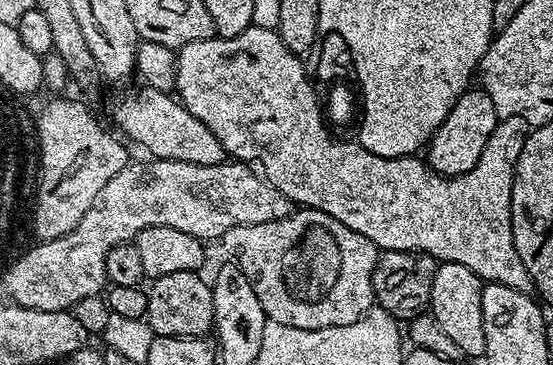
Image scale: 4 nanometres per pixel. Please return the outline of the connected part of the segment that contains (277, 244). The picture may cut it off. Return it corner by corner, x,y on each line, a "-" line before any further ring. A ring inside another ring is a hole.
313,207
293,210
292,214
286,217
266,221
262,225
238,225
223,235
223,243
225,249
233,255
229,256
234,260
236,266
242,269
242,273
246,273
246,277
254,285
254,294
262,304
265,320
278,325
290,325
294,329
326,329
334,325
354,325
354,321
358,321
366,312
373,310
376,294
372,288
372,278
374,277
374,265
378,258
378,248
374,245
374,241
370,241
370,237
362,237
362,233
354,233
346,225
342,225
342,221
334,221
334,217
316,211

